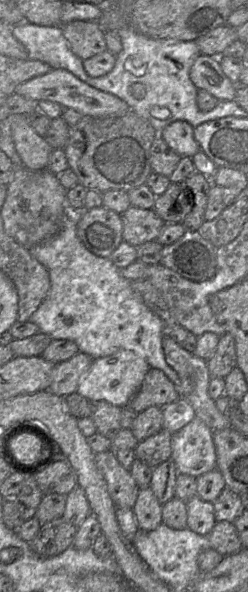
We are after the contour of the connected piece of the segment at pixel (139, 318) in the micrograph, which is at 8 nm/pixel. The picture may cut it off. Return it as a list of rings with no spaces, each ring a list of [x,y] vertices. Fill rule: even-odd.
[[[68,207],[59,233],[29,249],[31,255],[46,267],[50,277],[49,293],[29,321],[35,323],[39,327],[39,332],[48,335],[52,340],[74,341],[79,352],[94,359],[112,355],[123,349],[131,350],[143,357],[150,368],[164,372],[167,378],[179,388],[181,381],[177,373],[165,361],[162,347],[165,335],[164,322],[134,292],[130,281],[120,274],[119,268],[110,258],[97,256],[85,247],[77,236],[77,214],[78,212],[71,211]]]

